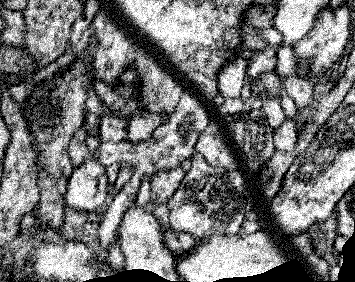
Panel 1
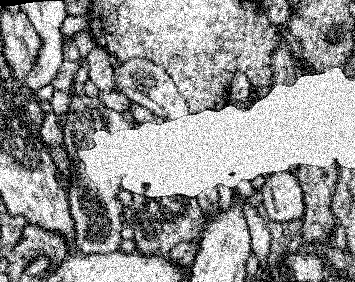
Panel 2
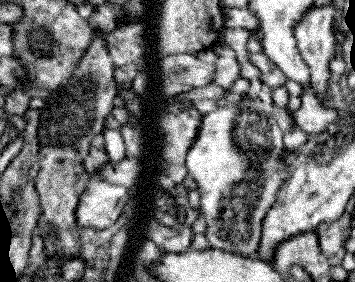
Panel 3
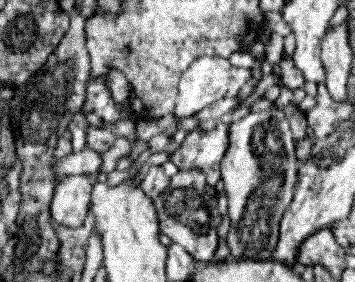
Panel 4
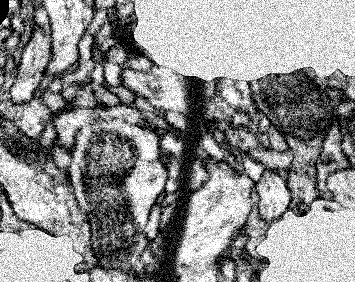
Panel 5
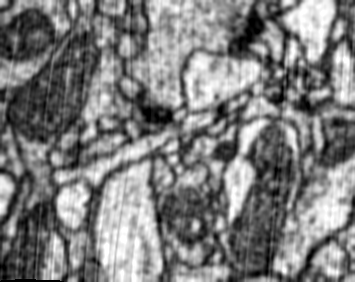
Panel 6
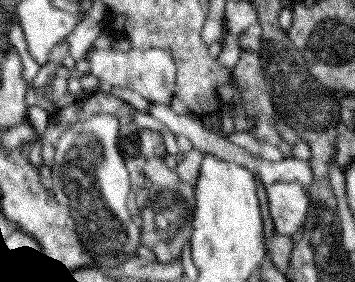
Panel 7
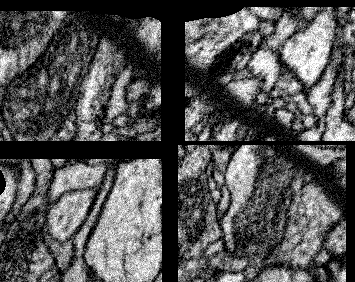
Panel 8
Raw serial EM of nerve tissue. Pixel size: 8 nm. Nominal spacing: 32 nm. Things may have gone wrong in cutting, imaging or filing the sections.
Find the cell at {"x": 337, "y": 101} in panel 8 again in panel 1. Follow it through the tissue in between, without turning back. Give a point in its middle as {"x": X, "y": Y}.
{"x": 326, "y": 43}

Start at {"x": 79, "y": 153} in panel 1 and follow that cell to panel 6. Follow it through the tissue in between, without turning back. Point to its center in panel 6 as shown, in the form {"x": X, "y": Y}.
{"x": 68, "y": 143}

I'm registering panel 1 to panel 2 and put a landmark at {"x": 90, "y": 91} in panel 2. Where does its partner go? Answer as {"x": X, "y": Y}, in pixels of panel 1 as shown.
{"x": 245, "y": 101}

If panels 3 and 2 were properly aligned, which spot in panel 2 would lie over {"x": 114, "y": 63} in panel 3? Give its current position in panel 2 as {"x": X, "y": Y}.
{"x": 266, "y": 57}

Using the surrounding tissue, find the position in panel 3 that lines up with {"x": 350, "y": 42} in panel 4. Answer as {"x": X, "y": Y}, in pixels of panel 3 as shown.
{"x": 333, "y": 30}

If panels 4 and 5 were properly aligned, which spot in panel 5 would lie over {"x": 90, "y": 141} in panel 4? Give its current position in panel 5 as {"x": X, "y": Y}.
{"x": 252, "y": 137}

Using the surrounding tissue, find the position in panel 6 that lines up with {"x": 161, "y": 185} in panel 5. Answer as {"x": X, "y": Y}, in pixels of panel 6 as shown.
{"x": 224, "y": 179}

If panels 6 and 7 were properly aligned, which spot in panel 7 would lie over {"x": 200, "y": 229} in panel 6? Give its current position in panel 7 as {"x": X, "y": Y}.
{"x": 155, "y": 225}

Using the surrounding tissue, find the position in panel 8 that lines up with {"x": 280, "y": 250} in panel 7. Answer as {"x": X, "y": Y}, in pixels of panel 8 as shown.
{"x": 65, "y": 252}

